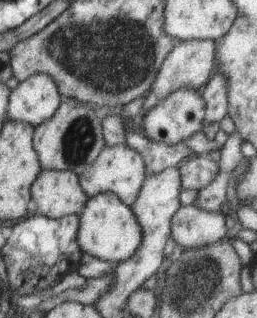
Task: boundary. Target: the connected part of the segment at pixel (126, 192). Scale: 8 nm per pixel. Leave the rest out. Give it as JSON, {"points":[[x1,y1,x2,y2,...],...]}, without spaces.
{"points":[[128,144,107,145,103,150,103,154,96,160,96,164,89,168,88,172,81,175,83,187,87,189,87,193,91,198,103,195,104,192,114,192,131,206,138,202,146,178,146,161,143,156,140,156,140,152,131,148]]}

